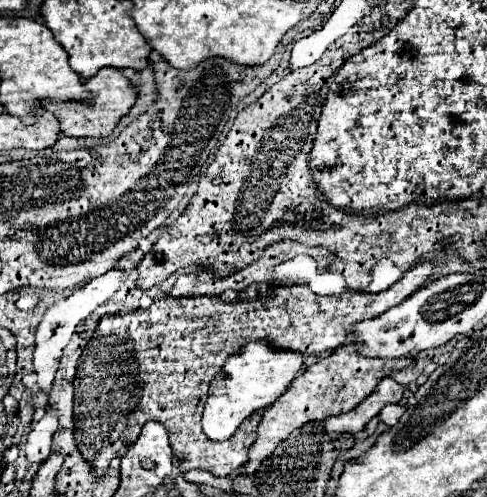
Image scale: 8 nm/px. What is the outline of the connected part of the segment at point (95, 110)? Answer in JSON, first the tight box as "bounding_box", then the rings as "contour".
{"bounding_box":[44,68,138,138],"contour":[[[102,68],[94,78],[84,80],[84,86],[92,92],[92,102],[44,102],[44,108],[58,116],[62,134],[76,138],[104,138],[110,136],[120,118],[124,118],[138,98],[138,90],[116,68]]]}

